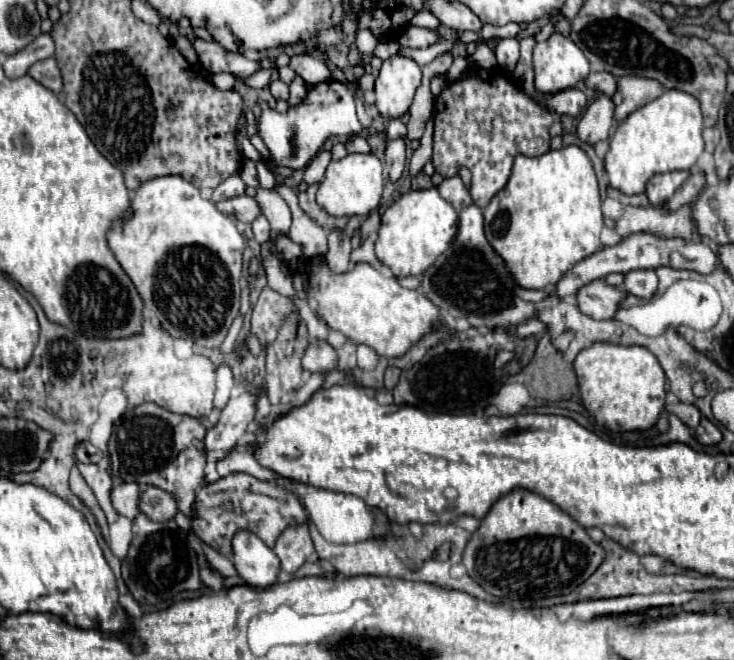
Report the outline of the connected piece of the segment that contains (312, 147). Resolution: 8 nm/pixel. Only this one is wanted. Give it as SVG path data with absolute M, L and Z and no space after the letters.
M326 80L326 82L312 86L306 100L290 108L286 114L280 114L276 110L264 110L260 116L260 124L258 124L258 134L268 146L272 160L278 166L288 166L292 170L304 168L316 156L318 148L324 144L328 136L332 134L352 136L360 132L362 132L362 124L356 116L354 94L346 84L338 80Z

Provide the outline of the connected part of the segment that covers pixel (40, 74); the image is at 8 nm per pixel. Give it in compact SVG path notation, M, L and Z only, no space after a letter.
M46 58L46 60L32 64L28 70L28 76L32 76L34 80L38 80L42 86L50 88L56 94L62 90L62 76L54 58Z

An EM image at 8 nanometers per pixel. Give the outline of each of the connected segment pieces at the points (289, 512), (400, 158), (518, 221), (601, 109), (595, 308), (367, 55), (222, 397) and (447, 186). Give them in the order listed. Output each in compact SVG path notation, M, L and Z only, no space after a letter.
M230 474L220 478L214 484L206 484L196 494L196 514L192 520L192 528L196 536L212 546L214 550L222 552L224 556L232 556L232 538L238 530L248 530L260 536L266 546L274 548L276 538L288 526L298 526L308 520L302 502L296 494L280 488L272 482L260 482L248 474Z
M402 138L390 140L386 144L386 152L384 152L386 180L388 182L400 180L400 176L404 174L404 166L406 166L406 146L404 146L404 140Z
M578 146L550 150L538 158L516 156L508 184L484 212L486 240L504 258L514 280L530 290L554 288L576 262L598 252L602 228L596 174Z
M598 96L584 112L578 122L578 138L586 144L596 144L598 140L608 138L610 128L614 126L614 104L608 96Z
M594 280L578 290L578 308L596 320L614 320L614 314L626 298L626 290Z
M368 28L358 30L356 46L358 46L358 50L362 52L362 60L364 60L364 64L368 64L368 62L372 60L372 50L374 50L374 46L376 46L380 40L382 40L382 38L376 36L376 34L374 34L372 30L368 30Z
M222 364L218 370L218 384L216 384L216 396L214 396L214 408L220 412L226 404L228 404L228 398L230 398L230 390L232 390L232 372L226 364Z
M452 176L452 178L444 178L444 182L438 186L438 192L442 198L446 198L448 202L454 204L454 208L460 212L464 208L468 208L472 204L470 192L466 190L466 186L462 184L460 176Z

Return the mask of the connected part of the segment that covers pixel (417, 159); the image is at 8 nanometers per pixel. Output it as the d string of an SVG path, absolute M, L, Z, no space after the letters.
M430 118L426 124L425 132L420 139L420 146L414 151L410 163L409 174L415 177L419 174L426 162L431 160L433 154L433 136L434 136L434 122Z

